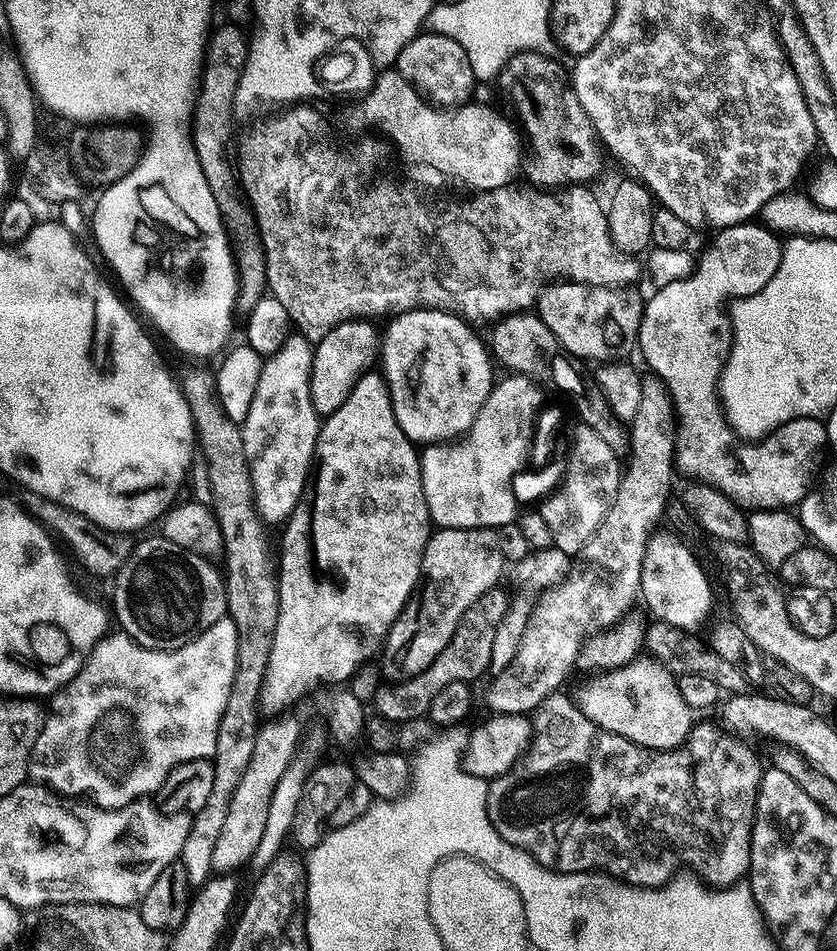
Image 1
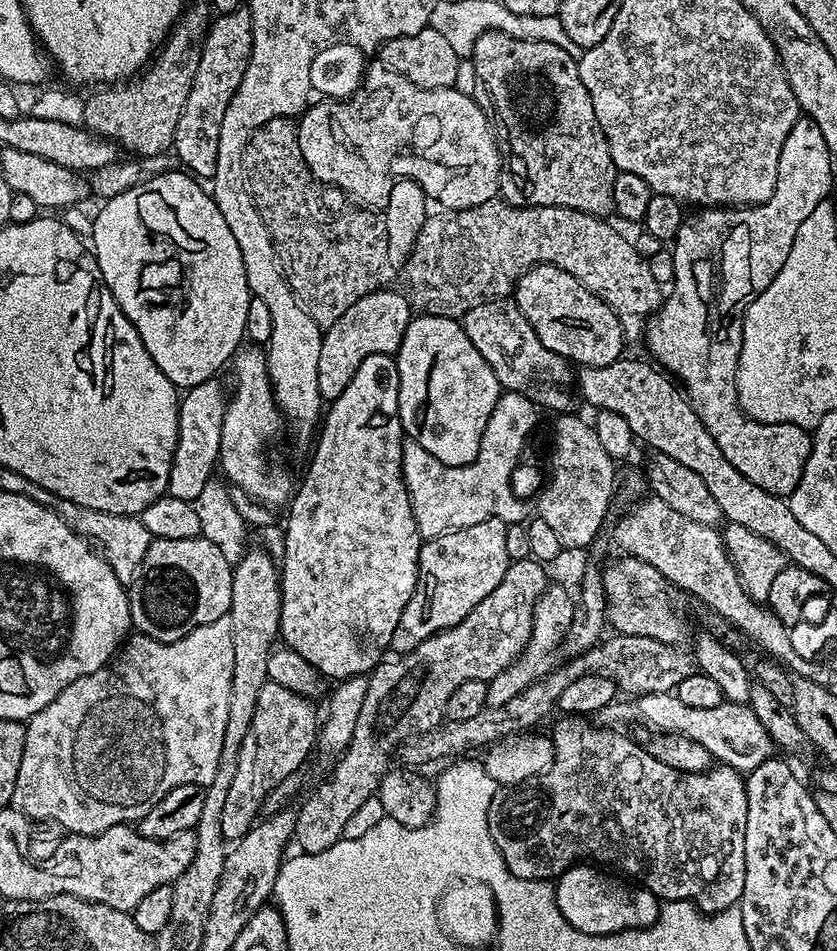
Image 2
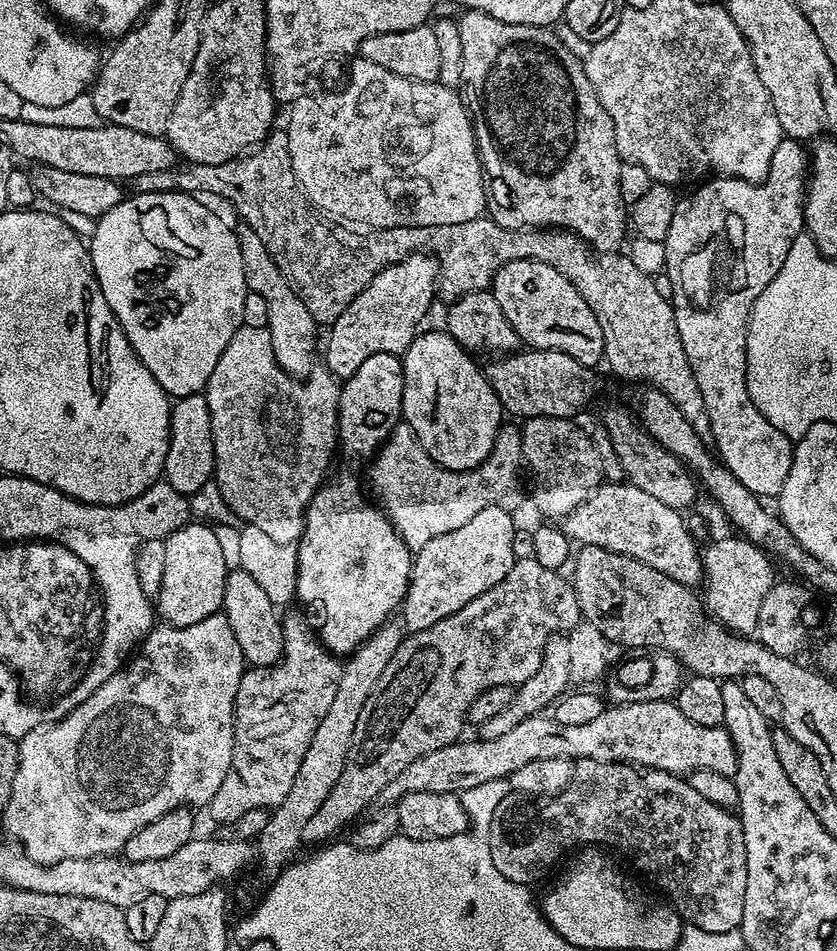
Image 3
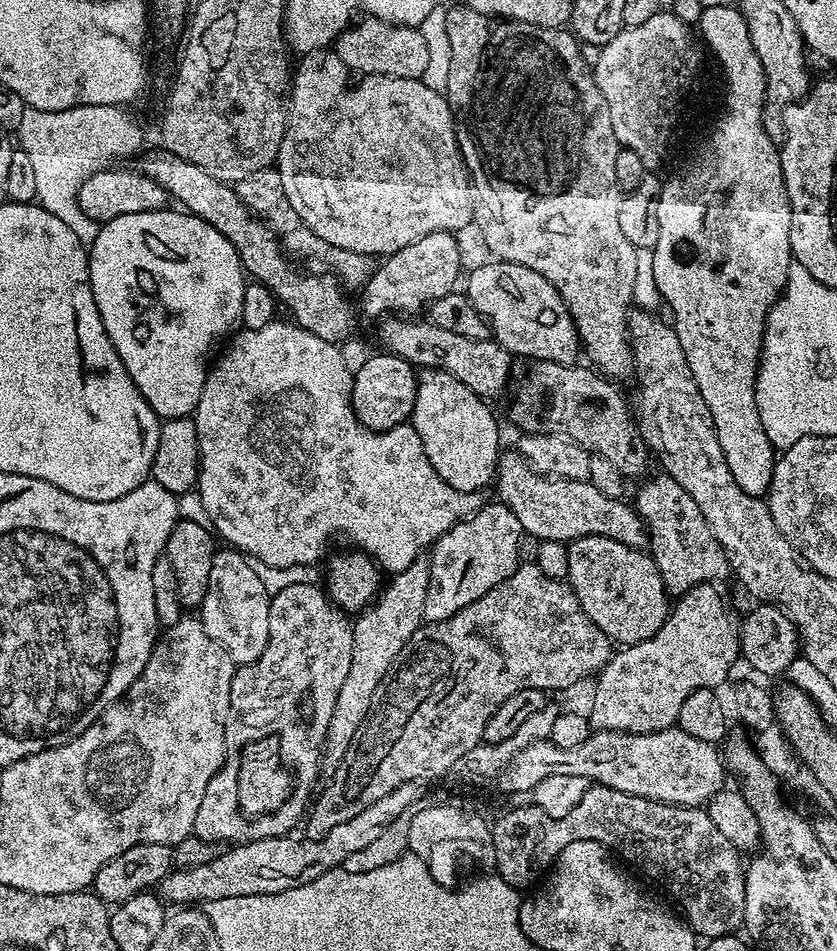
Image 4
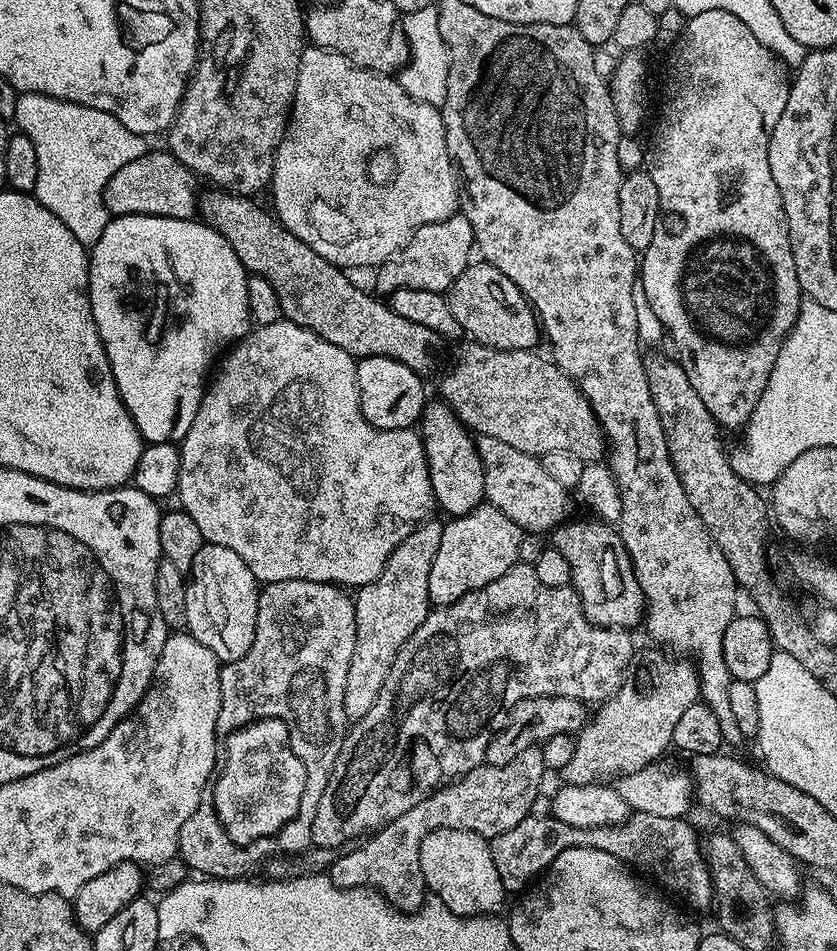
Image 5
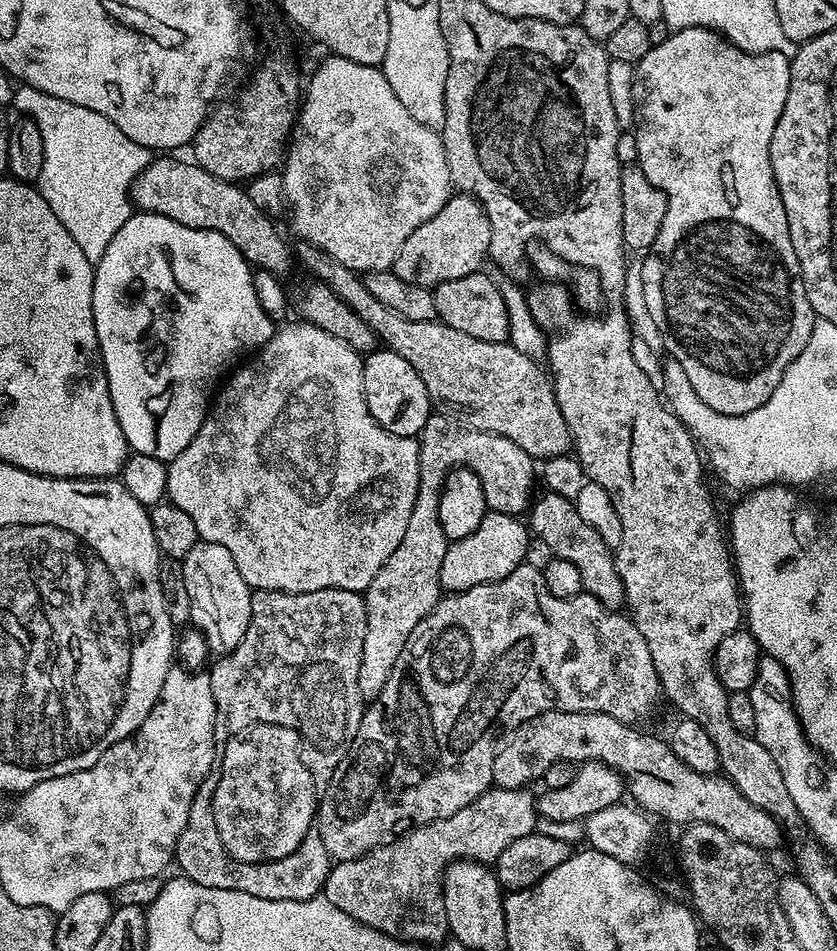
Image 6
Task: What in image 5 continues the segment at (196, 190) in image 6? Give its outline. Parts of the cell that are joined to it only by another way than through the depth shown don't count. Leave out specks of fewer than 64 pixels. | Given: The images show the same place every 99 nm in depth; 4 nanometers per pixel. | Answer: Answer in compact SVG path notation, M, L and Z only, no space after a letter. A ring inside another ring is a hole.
M150 150L134 162L126 162L106 184L104 204L112 216L161 216L190 220L198 212L197 177L167 150Z

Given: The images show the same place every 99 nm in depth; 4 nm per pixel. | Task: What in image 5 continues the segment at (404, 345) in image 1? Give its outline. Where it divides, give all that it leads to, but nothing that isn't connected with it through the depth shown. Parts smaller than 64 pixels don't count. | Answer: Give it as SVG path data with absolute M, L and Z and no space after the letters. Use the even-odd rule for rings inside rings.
M436 398L433 404L432 401L425 403L424 414L418 421L418 431L424 441L432 492L436 496L439 511L448 512L449 517L465 516L485 503L484 467L476 449L476 440L443 399Z

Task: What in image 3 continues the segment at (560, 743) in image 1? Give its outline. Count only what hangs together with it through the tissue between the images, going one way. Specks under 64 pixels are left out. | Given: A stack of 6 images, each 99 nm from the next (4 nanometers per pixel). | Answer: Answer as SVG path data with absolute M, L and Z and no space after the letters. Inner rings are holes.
M577 760L574 772L572 783L555 796L509 794L492 809L492 821L486 835L490 858L494 858L494 866L498 866L500 873L514 882L532 886L567 848L613 848L629 856L638 871L656 879L657 886L661 888L659 891L691 927L707 932L734 932L739 929L742 902L746 902L746 842L735 811L710 802L698 794L687 779L657 768L641 770L623 762Z

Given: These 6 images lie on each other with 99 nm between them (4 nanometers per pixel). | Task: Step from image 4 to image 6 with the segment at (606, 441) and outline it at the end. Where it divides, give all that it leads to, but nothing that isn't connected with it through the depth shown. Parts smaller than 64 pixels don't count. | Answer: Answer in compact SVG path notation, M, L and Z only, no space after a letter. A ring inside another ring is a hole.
M300 240L294 248L294 256L313 272L315 279L332 288L362 322L366 322L376 335L377 341L387 351L397 352L414 370L418 370L418 378L422 378L422 386L426 386L428 397L433 405L441 413L447 414L461 424L477 428L483 432L493 432L499 436L510 438L514 446L522 446L526 454L534 458L547 458L549 456L565 455L572 448L572 435L566 424L566 418L562 416L562 410L556 401L554 385L549 373L539 368L537 361L531 356L522 354L510 342L499 344L498 342L482 342L482 338L470 338L470 334L462 334L462 330L454 330L454 326L441 324L439 319L427 320L426 322L410 322L410 318L402 318L398 310L390 310L390 306L382 306L370 290L366 290L361 273L342 266L330 254L318 250L309 240Z

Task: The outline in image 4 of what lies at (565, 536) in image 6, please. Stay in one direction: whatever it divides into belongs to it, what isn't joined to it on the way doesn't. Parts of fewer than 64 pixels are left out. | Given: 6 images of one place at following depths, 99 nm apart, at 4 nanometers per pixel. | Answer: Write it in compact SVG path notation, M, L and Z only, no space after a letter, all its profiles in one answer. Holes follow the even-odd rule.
M587 536L568 544L568 557L570 570L567 583L590 622L598 630L602 630L602 634L606 634L609 640L617 645L627 646L646 642L646 638L654 638L654 634L658 634L670 611L670 593L664 587L658 566L647 551L631 548L622 542L614 542L614 538Z

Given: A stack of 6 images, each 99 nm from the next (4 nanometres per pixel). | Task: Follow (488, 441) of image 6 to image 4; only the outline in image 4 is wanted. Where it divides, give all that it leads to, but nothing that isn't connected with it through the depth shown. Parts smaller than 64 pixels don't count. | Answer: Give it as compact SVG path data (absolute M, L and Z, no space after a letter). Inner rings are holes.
M501 451L500 459L496 462L496 478L494 481L494 489L495 488L497 494L500 495L497 496L499 503L505 504L506 507L508 507L508 509L510 510L510 514L514 514L514 518L518 518L521 532L529 532L530 534L534 534L534 538L538 538L540 541L562 540L565 542L571 542L577 540L578 538L586 538L587 536L601 536L602 538L614 538L614 542L622 542L623 544L630 546L631 548L643 549L645 545L648 544L648 530L645 522L641 518L641 516L636 513L636 509L631 503L624 504L625 501L623 499L615 500L614 498L610 498L606 494L602 494L602 490L598 490L598 486L594 486L593 484L588 483L587 480L558 480L550 476L544 476L543 474L541 474L541 472L535 472L535 470L533 470L528 464L528 461L520 455L519 451ZM419 558L410 562L406 570L395 573L392 580L381 587L377 597L355 617L352 625L354 638L354 654L350 658L350 671L342 682L342 690L338 690L338 699L334 701L334 710L330 714L330 726L326 730L322 768L325 773L335 772L337 766L344 761L344 752L350 750L350 742L354 742L354 734L360 723L368 716L372 708L374 690L386 678L392 669L392 663L402 654L406 642L425 623L424 606L426 604L426 586L430 582L430 566L427 559Z

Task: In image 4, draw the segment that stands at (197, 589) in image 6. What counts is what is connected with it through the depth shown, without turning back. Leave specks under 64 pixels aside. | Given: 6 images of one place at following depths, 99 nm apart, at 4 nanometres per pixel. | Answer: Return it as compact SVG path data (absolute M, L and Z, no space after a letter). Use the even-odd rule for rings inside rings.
M237 549L215 551L206 596L198 609L198 618L203 622L206 634L222 645L238 666L257 661L269 641L270 590L254 567Z

